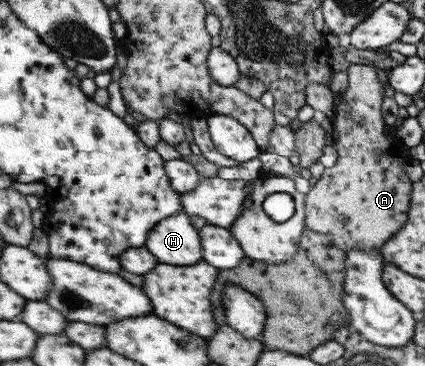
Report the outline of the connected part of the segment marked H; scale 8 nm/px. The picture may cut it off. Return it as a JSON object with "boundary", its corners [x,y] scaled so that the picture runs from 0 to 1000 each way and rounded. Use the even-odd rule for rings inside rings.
{"boundary":[[[433,577],[365,615],[341,672],[379,713],[412,727],[461,724],[480,710],[468,626]]]}

